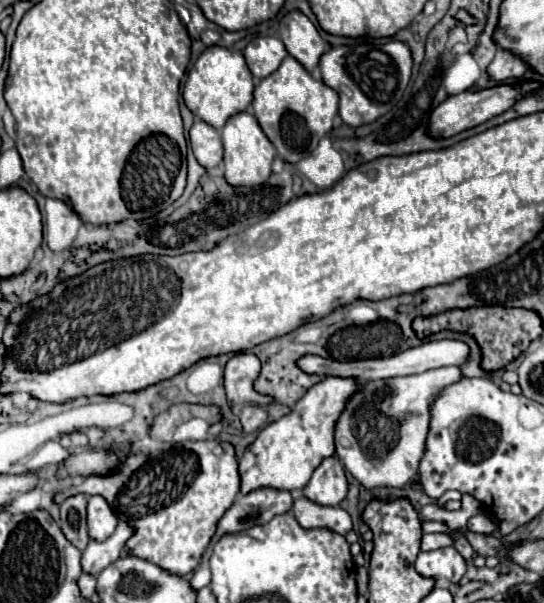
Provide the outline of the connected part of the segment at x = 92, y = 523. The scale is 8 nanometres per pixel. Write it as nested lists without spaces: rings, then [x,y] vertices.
[[[90,497],[88,499],[88,535],[94,541],[104,541],[108,539],[118,525],[116,515],[108,507],[104,497]]]

